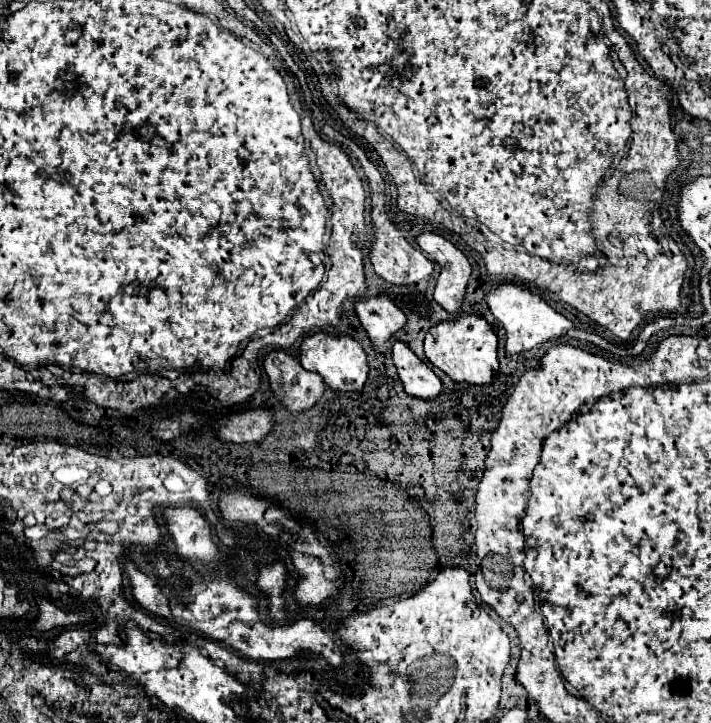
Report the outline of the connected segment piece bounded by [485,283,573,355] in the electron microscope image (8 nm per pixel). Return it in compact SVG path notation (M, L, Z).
M497 283L497 285L493 285L493 289L485 295L485 303L491 309L491 313L499 319L499 323L503 325L503 329L507 333L505 347L511 355L533 349L537 345L543 345L551 339L561 337L561 335L567 335L567 337L573 335L573 323L567 317L557 313L537 293L531 293L523 287L519 287L517 283Z

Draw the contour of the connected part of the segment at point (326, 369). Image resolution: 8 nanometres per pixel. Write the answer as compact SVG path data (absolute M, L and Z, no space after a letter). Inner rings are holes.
M325 331L313 333L303 339L299 361L307 371L317 371L331 389L339 389L339 391L363 389L365 379L367 379L367 371L369 371L365 351L355 339L351 339L347 335L331 335Z

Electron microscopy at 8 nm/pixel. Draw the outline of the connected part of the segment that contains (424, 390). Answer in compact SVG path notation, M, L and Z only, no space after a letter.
M395 341L391 347L391 357L397 367L399 379L409 395L427 401L441 393L441 379L405 343Z

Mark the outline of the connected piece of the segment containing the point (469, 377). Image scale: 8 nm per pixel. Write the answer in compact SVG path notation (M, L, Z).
M461 315L455 321L441 321L433 325L425 335L425 357L453 381L467 381L473 385L493 383L499 371L497 335L479 315Z

